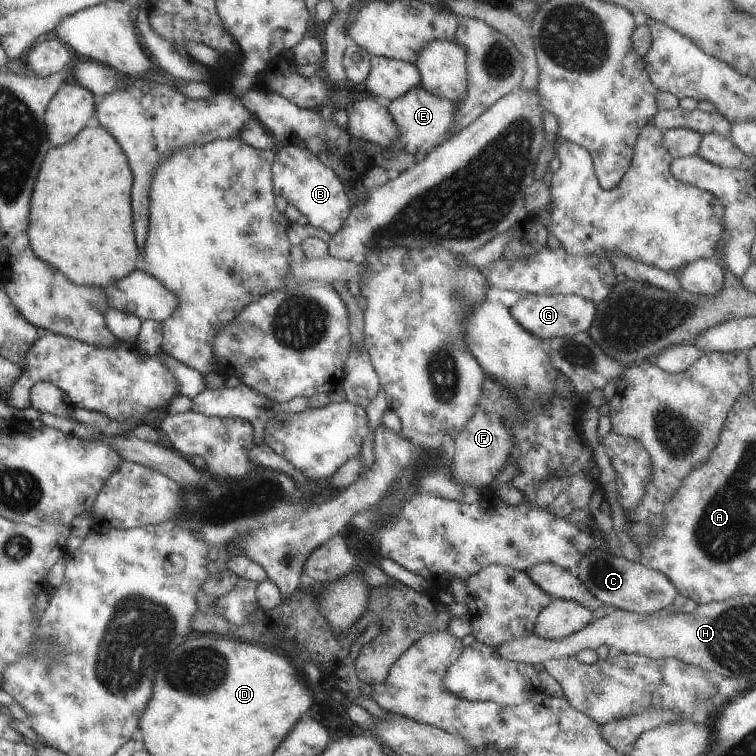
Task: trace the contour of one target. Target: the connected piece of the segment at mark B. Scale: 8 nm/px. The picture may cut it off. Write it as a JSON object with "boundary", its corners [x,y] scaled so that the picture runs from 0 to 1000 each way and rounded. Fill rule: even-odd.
{"boundary":[[[398,192],[366,193],[358,231],[364,257],[373,257],[381,270],[392,272],[414,300],[440,311],[460,288],[464,276],[456,241],[450,239],[437,221],[431,221],[413,200]]]}

